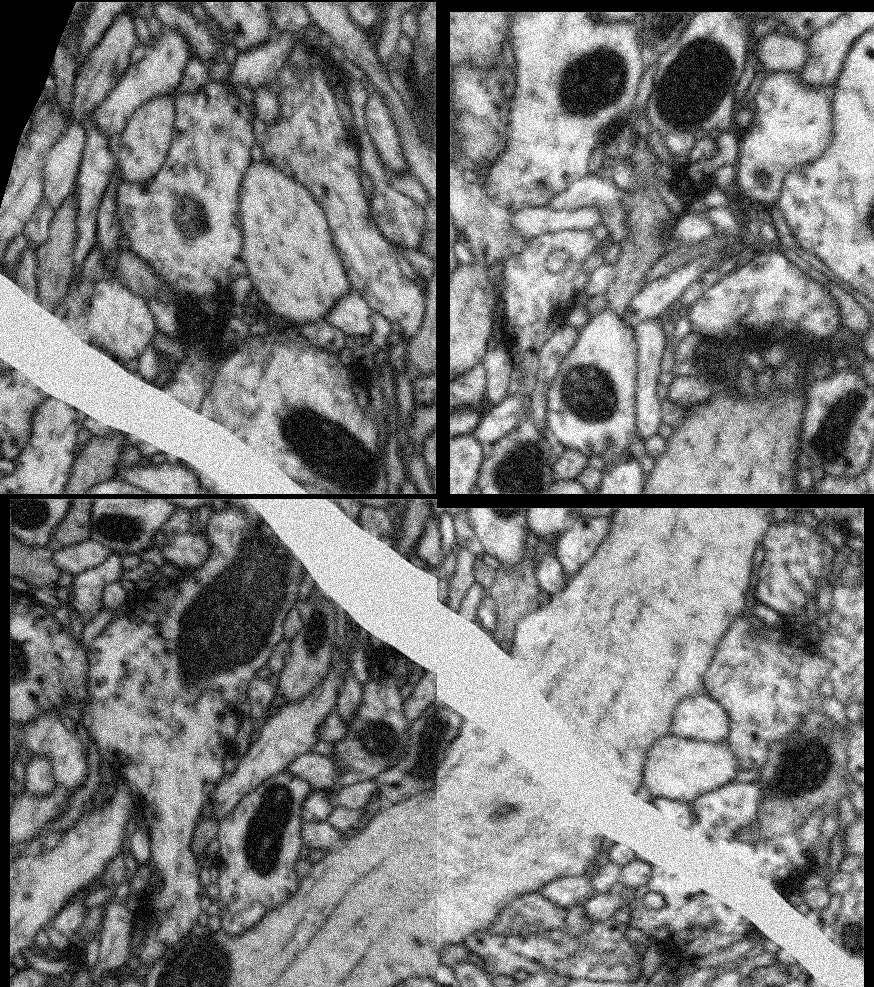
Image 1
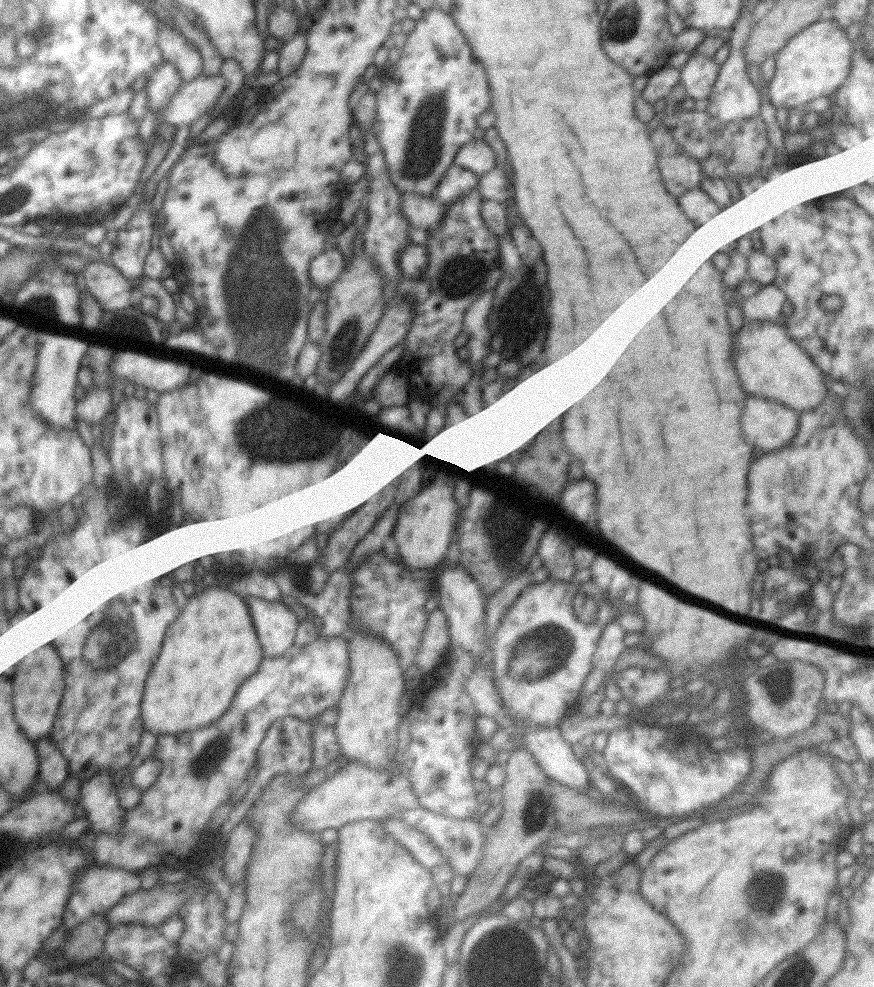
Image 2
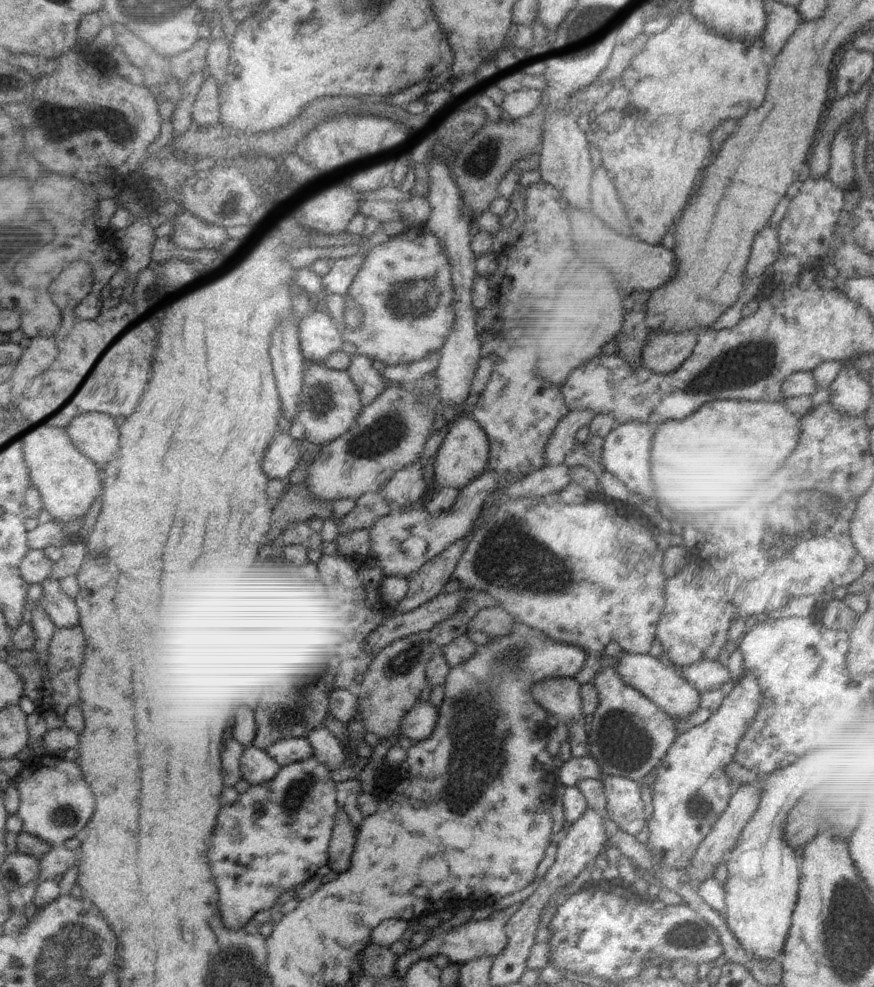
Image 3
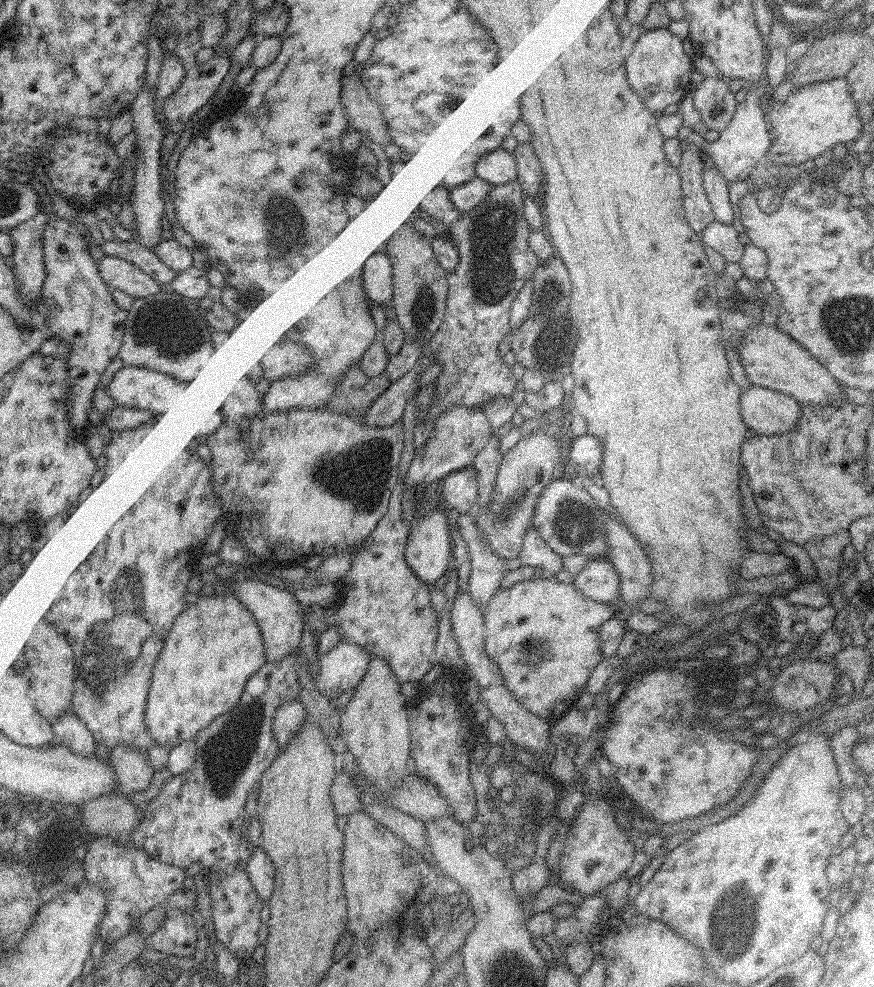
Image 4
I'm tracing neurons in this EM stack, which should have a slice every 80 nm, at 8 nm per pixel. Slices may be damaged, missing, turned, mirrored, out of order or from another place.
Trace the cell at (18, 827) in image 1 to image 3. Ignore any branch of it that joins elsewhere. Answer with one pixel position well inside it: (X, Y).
(473, 977)

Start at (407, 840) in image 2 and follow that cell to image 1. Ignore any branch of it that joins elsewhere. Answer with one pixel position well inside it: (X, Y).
(591, 189)

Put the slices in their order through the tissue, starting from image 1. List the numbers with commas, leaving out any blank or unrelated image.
1, 2, 3, 4

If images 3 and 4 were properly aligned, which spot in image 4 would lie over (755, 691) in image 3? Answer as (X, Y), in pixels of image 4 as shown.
(67, 428)

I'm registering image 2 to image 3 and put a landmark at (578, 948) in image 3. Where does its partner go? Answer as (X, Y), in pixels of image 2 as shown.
(101, 146)

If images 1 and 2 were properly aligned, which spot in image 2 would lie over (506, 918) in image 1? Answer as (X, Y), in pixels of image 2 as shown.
(658, 160)

